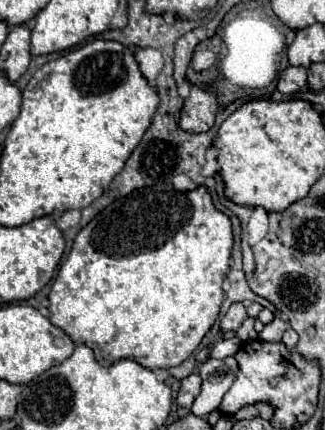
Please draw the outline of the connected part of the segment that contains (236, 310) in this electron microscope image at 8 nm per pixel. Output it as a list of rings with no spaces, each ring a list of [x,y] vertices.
[[[232,303],[230,309],[226,311],[226,315],[220,321],[220,329],[222,331],[236,331],[246,317],[248,317],[246,307],[242,303]]]

